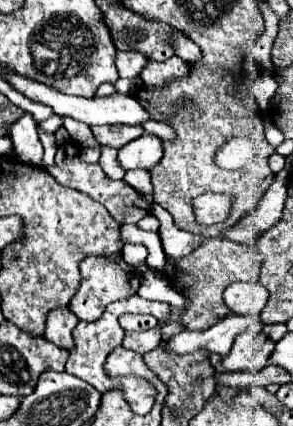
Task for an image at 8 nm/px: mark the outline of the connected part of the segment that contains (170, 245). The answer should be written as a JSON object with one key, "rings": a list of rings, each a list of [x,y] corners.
{"rings":[[[158,204],[154,206],[152,214],[160,220],[160,238],[162,238],[162,246],[168,258],[182,258],[188,256],[202,240],[204,236],[196,236],[196,234],[188,234],[184,230],[178,230],[174,226],[174,222],[168,218],[168,212],[164,208],[160,208]]]}

